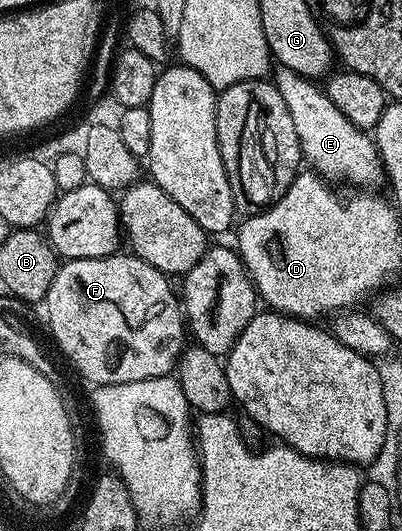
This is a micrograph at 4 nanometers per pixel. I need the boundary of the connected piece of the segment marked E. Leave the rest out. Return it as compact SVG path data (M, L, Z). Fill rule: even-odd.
M279 63L273 65L272 82L292 117L292 126L300 138L303 159L320 176L328 180L346 178L354 186L370 186L378 176L381 177L381 160L373 137L348 121L328 98L323 87Z

